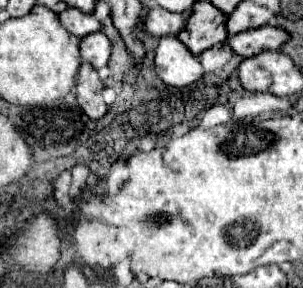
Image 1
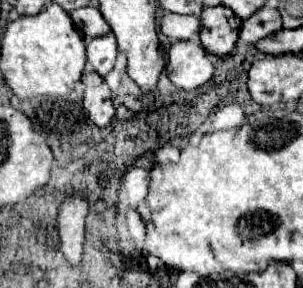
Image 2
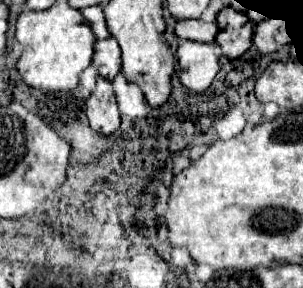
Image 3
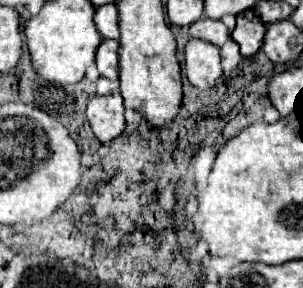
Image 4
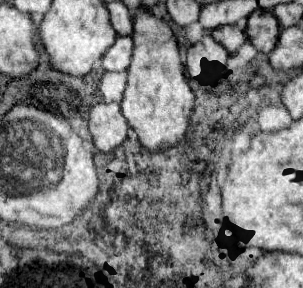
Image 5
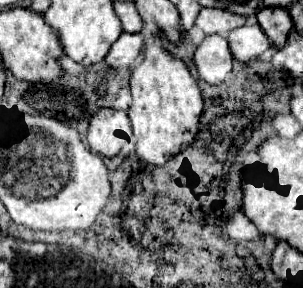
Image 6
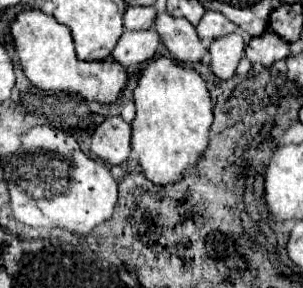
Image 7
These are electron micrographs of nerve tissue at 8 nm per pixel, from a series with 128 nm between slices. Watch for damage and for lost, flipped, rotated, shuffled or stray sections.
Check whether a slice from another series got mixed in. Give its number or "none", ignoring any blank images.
none

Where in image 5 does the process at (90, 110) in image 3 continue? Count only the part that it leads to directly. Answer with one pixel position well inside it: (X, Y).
(108, 129)

